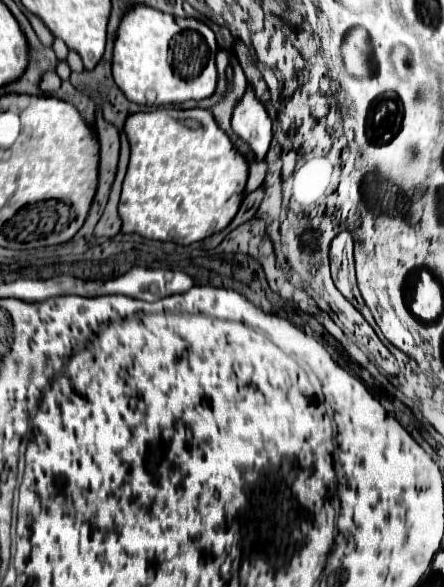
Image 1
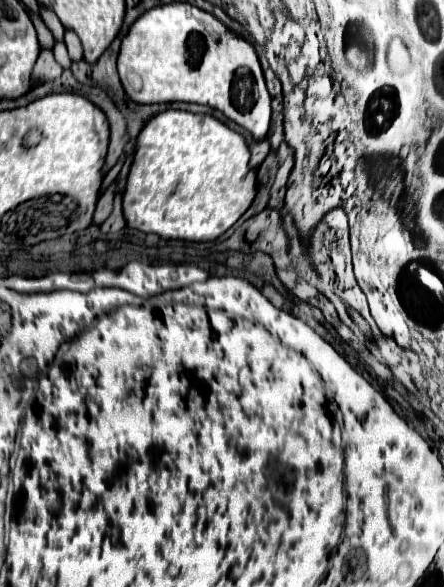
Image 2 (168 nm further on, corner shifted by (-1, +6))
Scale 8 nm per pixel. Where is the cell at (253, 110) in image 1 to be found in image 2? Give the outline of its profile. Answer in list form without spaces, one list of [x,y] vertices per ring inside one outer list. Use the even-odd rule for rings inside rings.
[[[169,3],[167,7],[153,7],[147,13],[139,15],[137,21],[131,25],[129,33],[125,35],[125,39],[121,41],[117,71],[125,93],[135,103],[173,103],[173,101],[201,103],[223,111],[231,121],[247,129],[255,137],[255,141],[265,139],[269,133],[271,97],[265,87],[259,59],[253,53],[253,45],[247,43],[243,37],[231,33],[213,15],[189,3]],[[203,25],[209,25],[211,31],[207,31]],[[215,35],[219,35],[219,39]],[[237,71],[239,71],[239,81],[235,81]]]

